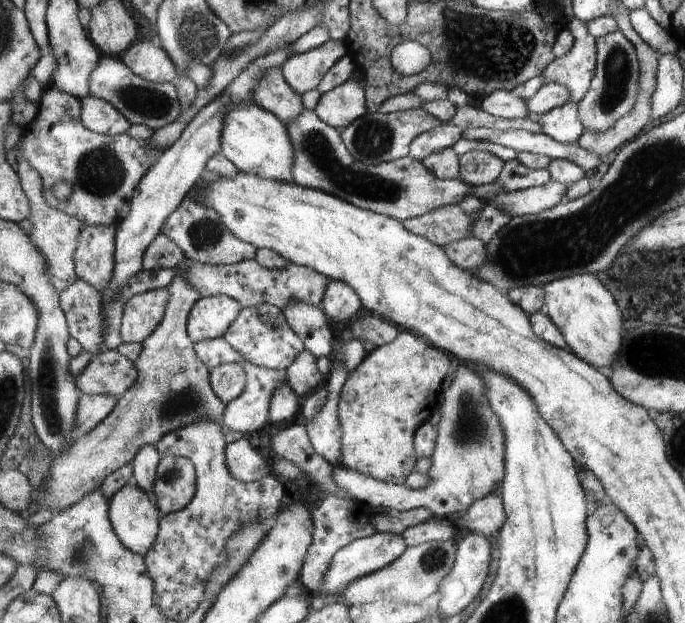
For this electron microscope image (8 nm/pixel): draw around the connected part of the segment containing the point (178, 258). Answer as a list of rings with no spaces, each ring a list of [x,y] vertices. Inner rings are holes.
[[[160,234],[153,241],[153,244],[147,248],[144,265],[147,270],[157,270],[157,268],[177,269],[177,266],[181,266],[181,262],[185,259],[183,250],[168,236]]]

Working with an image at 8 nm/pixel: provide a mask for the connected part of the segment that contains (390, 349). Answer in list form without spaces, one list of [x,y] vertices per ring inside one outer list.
[[[401,332],[387,346],[375,348],[365,362],[349,372],[347,384],[341,392],[339,402],[339,420],[343,428],[343,450],[341,450],[341,464],[345,468],[351,468],[355,472],[367,474],[377,480],[396,485],[405,484],[405,480],[415,470],[417,464],[416,446],[413,446],[415,434],[419,426],[431,420],[431,416],[439,410],[439,393],[443,392],[443,382],[447,374],[451,372],[451,356],[429,342],[425,342],[421,336],[413,332]]]

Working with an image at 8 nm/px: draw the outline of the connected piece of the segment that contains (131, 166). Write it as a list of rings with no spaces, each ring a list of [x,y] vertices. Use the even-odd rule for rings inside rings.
[[[50,87],[44,91],[37,120],[25,130],[21,148],[23,148],[27,162],[38,170],[43,180],[47,204],[51,208],[67,212],[69,216],[75,216],[85,224],[95,224],[95,226],[117,226],[129,216],[131,200],[137,192],[137,186],[141,184],[143,176],[157,164],[159,156],[165,152],[165,148],[155,148],[151,140],[139,140],[127,133],[109,136],[89,130],[82,121],[82,100],[67,92],[61,92],[59,88]],[[59,180],[67,180],[73,184],[73,194],[65,200],[56,196],[55,184]]]

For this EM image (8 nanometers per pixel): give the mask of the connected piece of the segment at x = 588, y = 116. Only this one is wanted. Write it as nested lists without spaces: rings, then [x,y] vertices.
[[[621,32],[605,34],[594,38],[594,41],[596,46],[594,77],[585,96],[577,101],[577,118],[584,130],[603,132],[633,108],[637,98],[638,64],[633,45]]]

